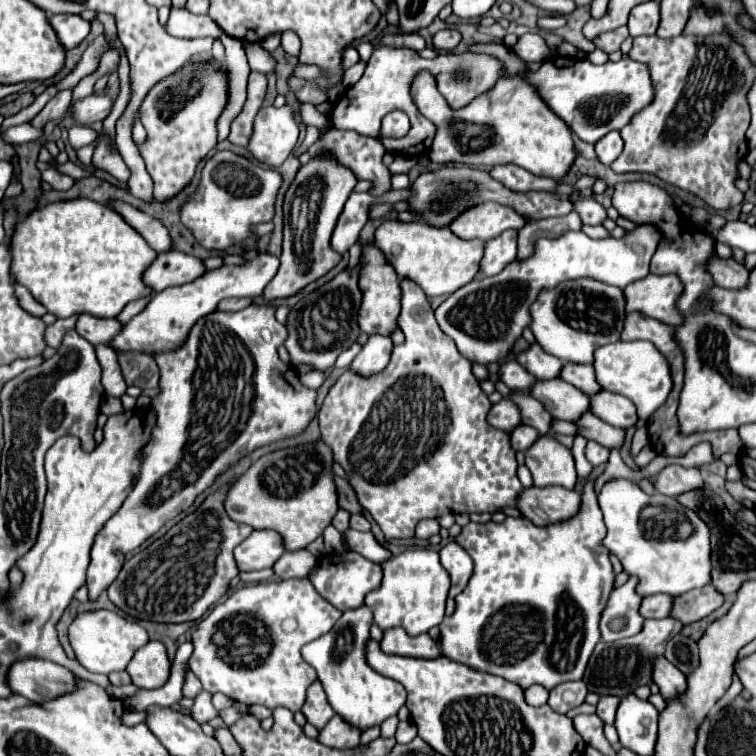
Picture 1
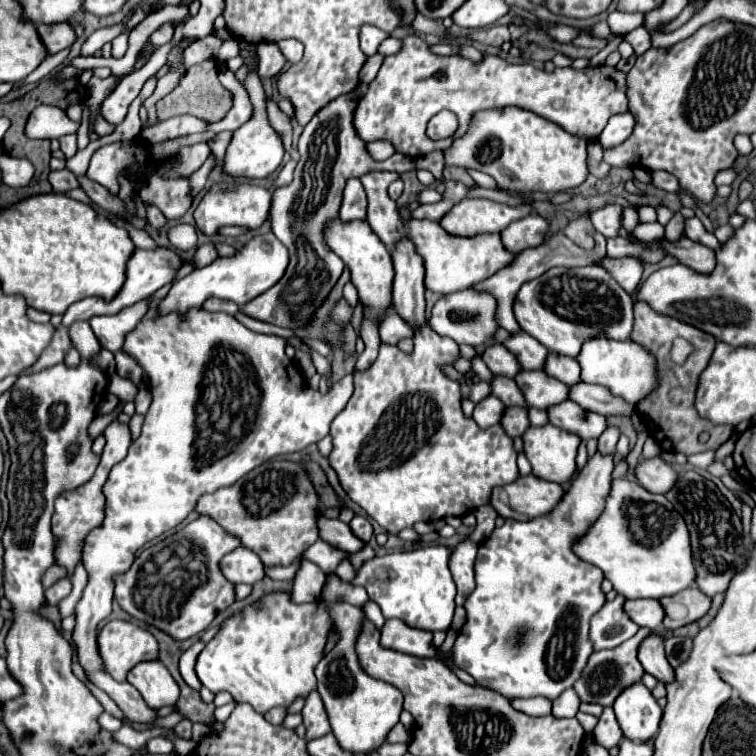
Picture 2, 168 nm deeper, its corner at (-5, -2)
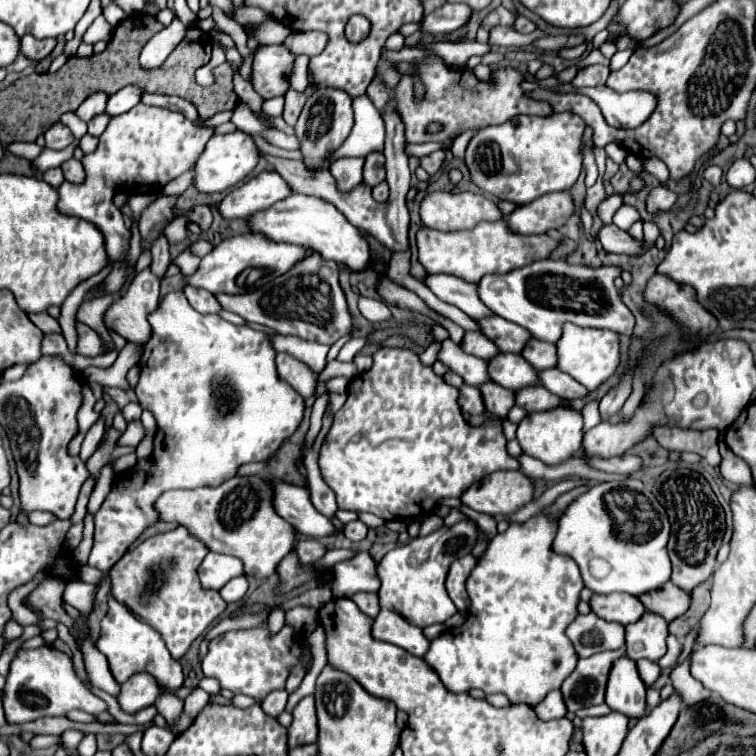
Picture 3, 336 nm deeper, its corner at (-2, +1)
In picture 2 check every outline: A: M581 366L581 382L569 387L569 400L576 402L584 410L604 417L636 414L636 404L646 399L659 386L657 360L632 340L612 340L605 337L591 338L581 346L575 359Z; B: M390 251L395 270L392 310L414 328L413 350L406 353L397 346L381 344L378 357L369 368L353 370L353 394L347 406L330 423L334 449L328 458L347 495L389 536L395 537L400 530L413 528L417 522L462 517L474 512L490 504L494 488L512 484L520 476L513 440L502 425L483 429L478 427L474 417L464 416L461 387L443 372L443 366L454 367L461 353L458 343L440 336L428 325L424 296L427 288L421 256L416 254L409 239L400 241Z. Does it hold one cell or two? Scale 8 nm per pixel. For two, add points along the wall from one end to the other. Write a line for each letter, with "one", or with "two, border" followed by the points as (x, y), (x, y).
A: two, border (581, 382), (586, 381), (603, 385), (615, 396), (620, 396), (634, 405)
B: one

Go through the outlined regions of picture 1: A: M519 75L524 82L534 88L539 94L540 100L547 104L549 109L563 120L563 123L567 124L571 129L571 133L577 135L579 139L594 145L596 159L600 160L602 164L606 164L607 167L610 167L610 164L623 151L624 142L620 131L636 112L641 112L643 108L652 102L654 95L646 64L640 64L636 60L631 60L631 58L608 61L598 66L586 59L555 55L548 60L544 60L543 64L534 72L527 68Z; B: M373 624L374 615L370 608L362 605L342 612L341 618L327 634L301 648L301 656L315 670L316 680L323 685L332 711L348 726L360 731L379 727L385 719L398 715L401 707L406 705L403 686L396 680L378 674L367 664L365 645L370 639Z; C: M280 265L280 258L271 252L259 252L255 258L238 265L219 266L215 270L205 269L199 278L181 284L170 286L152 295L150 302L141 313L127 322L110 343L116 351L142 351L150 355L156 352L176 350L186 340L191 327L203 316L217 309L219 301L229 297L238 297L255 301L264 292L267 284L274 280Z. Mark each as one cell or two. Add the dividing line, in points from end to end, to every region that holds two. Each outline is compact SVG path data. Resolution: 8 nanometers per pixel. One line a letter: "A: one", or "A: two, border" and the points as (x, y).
A: two, border (619, 131), (613, 128), (594, 144)
B: one
C: one

